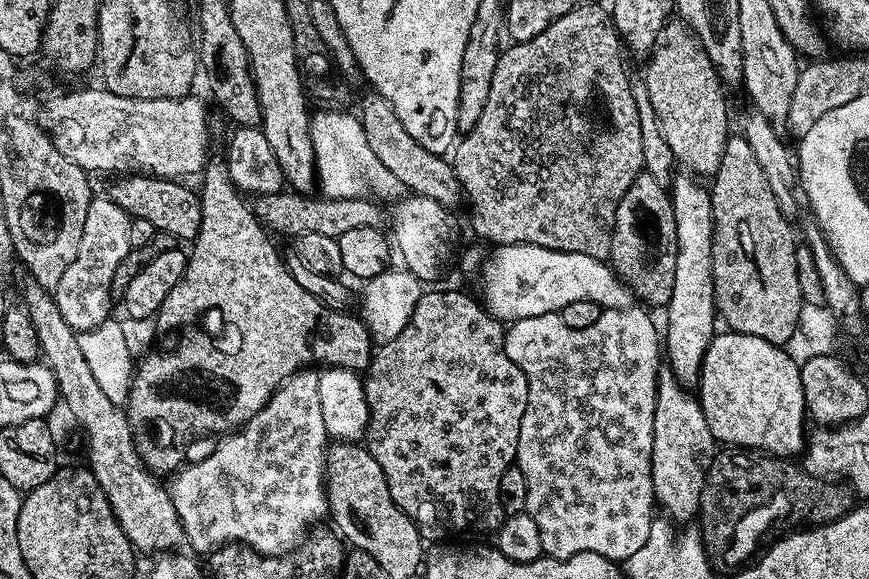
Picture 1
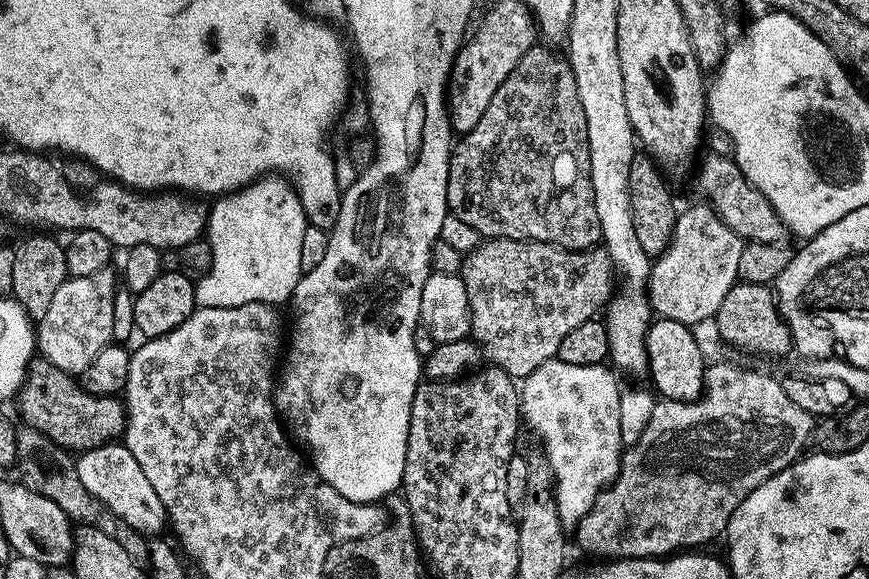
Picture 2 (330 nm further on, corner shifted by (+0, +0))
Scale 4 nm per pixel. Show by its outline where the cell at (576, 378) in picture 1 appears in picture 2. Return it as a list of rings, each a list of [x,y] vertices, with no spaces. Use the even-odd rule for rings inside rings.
[[[554,359],[542,362],[542,366],[523,377],[518,388],[523,423],[527,427],[529,424],[544,443],[542,455],[548,459],[552,471],[558,518],[568,530],[575,529],[582,518],[590,514],[590,506],[594,506],[600,491],[611,484],[620,469],[620,457],[626,445],[622,442],[621,424],[618,423],[622,384],[616,381],[615,375],[617,373],[604,364],[580,366]]]

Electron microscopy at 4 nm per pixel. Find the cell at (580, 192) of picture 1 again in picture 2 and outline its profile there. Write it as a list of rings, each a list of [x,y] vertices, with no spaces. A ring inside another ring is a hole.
[[[540,47],[522,54],[522,62],[510,70],[510,78],[498,86],[486,114],[478,118],[478,126],[455,141],[448,163],[448,210],[484,238],[537,240],[577,250],[594,248],[601,238],[590,182],[586,110],[582,110],[578,82],[567,59]]]

